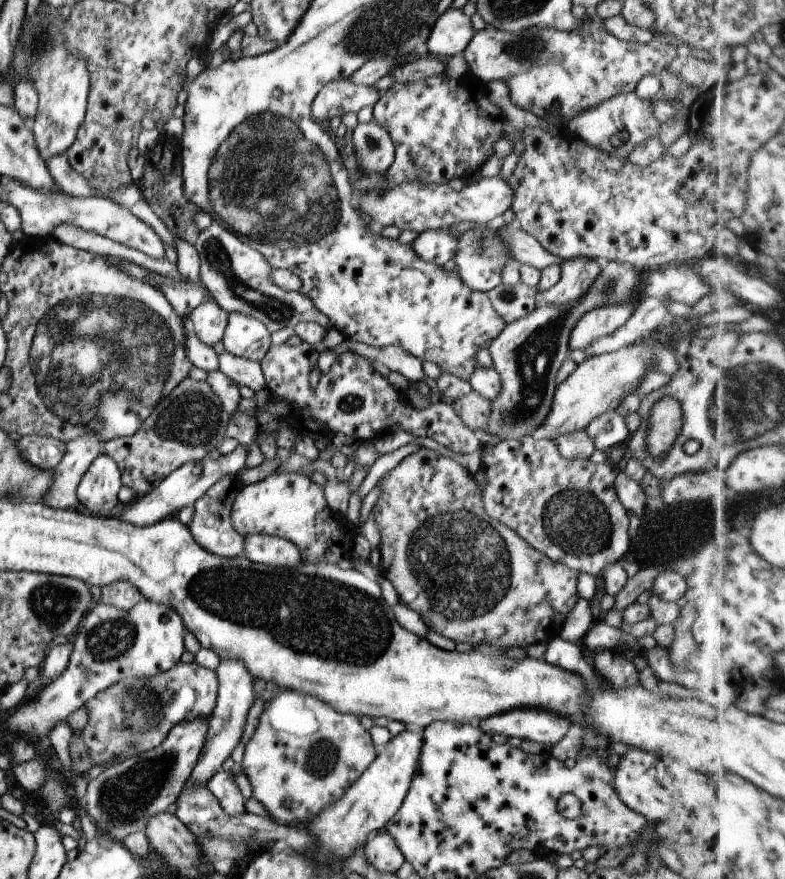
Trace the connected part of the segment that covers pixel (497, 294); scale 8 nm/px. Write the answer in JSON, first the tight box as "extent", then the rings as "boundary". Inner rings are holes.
{"extent":[487,282,539,324],"boundary":[[[522,282],[509,285],[500,283],[487,292],[494,310],[506,324],[528,316],[538,303],[539,290]]]}

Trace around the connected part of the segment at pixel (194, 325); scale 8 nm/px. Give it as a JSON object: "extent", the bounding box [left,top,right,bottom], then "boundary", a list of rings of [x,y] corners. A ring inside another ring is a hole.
{"extent":[190,301,228,347],"boundary":[[[204,301],[192,311],[190,328],[200,342],[213,347],[224,336],[228,316],[218,303]]]}

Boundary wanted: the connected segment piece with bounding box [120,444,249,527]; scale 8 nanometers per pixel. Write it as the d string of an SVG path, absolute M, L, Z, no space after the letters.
M239 444L234 450L222 453L217 460L204 457L196 462L184 463L149 493L139 494L139 497L128 505L126 512L120 518L127 523L143 527L153 525L168 516L175 517L179 509L192 506L221 477L236 475L242 468L245 468L248 455L247 448Z

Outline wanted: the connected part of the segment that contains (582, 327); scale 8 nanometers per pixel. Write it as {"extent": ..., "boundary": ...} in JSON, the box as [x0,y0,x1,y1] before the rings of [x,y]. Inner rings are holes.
{"extent":[569,302,637,350],"boundary":[[[637,302],[607,305],[587,312],[574,325],[569,336],[569,350],[587,350],[595,340],[616,332],[634,312]]]}

